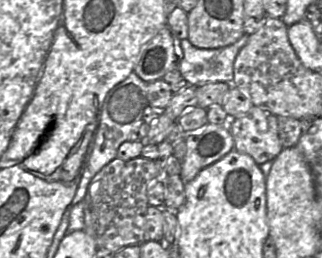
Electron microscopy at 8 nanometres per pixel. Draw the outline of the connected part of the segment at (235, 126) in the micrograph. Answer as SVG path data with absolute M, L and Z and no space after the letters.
M257 106L233 118L230 128L236 151L251 156L261 165L274 160L283 149L278 135L278 118Z

